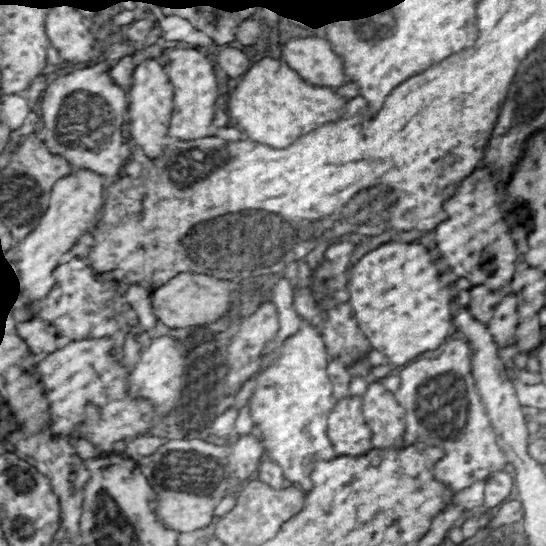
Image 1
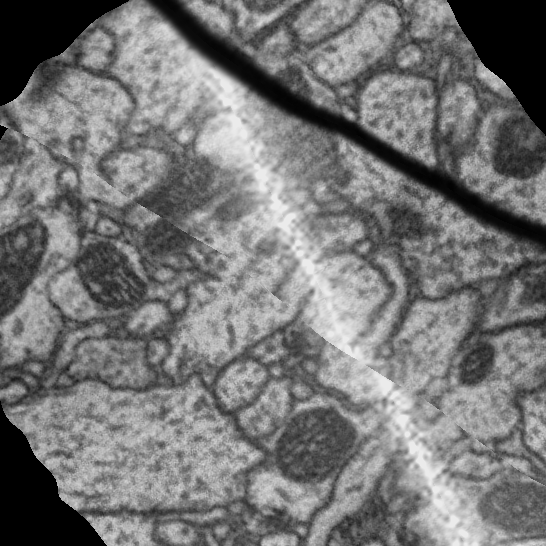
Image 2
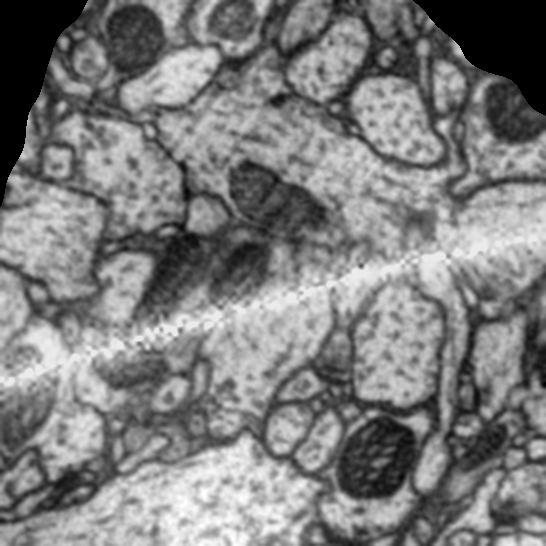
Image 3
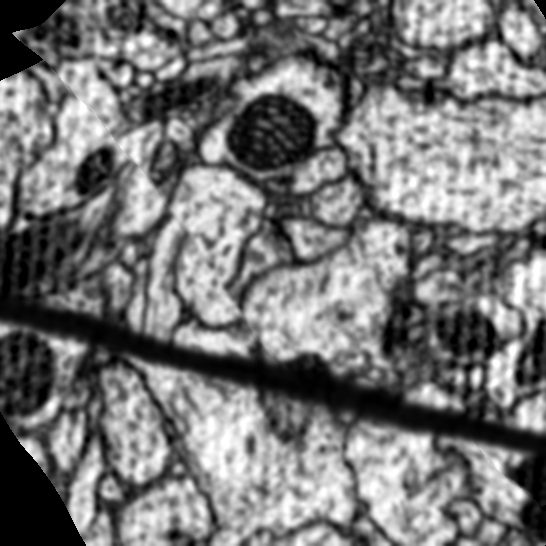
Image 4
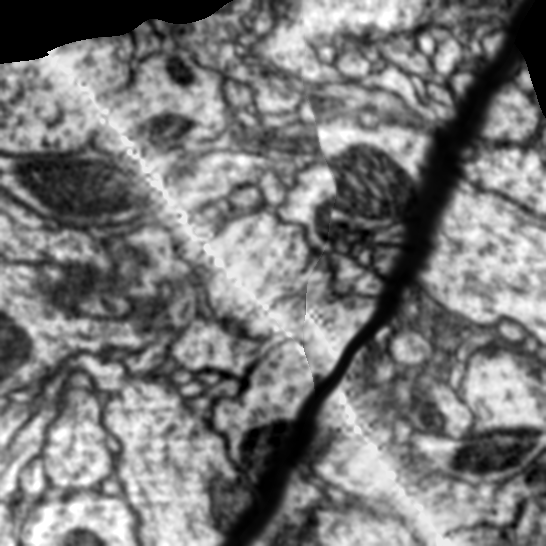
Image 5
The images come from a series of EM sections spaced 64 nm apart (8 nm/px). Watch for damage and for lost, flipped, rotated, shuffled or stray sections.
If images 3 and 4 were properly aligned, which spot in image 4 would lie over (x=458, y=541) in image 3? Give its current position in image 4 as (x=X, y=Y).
(x=227, y=26)

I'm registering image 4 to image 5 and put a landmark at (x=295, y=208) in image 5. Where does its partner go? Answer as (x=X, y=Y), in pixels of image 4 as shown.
(x=211, y=146)

